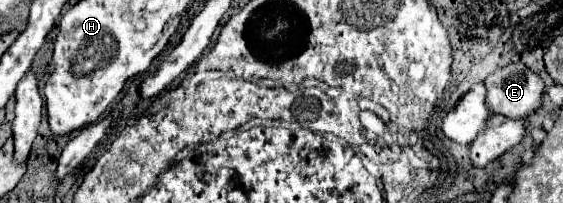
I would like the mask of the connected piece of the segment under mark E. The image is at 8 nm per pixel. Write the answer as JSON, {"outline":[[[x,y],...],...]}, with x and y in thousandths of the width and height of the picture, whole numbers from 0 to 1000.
{"outline":[[[908,310],[861,389],[865,507],[879,557],[933,586],[964,517],[968,409],[933,310]]]}

